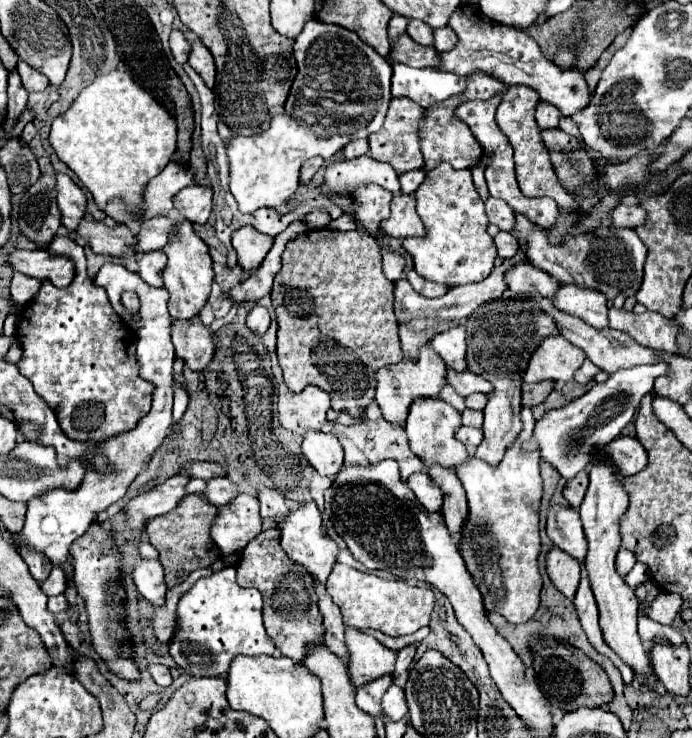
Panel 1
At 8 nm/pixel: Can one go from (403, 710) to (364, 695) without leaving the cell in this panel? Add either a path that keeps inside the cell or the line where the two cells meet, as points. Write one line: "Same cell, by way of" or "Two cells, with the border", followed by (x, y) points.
Two cells, with the border (390, 721), (390, 718), (383, 712), (382, 699), (385, 695), (385, 692), (391, 687), (391, 684), (394, 684)

